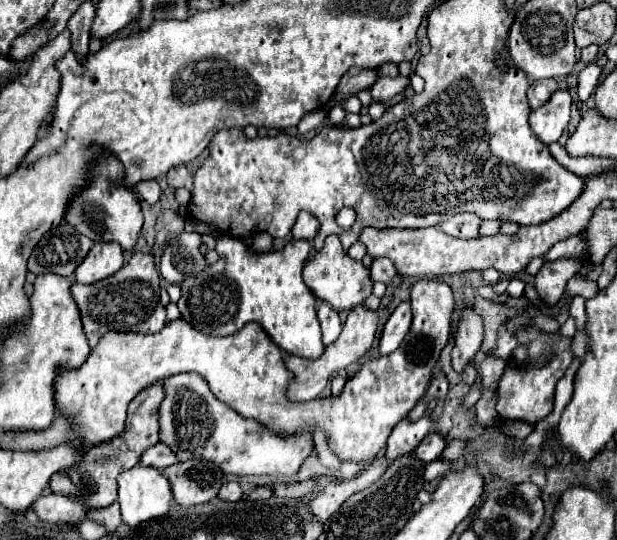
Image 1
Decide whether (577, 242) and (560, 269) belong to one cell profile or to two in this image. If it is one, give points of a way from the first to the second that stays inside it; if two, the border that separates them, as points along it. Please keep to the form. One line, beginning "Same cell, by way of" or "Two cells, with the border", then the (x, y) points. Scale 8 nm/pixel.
Two cells, with the border (544, 263), (554, 262), (555, 260), (558, 260), (562, 257), (574, 257), (582, 259), (583, 268)

